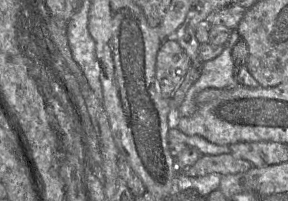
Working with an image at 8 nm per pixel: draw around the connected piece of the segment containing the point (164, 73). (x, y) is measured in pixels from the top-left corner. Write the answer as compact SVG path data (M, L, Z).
M175 39L162 42L156 58L156 80L161 95L169 99L191 66L191 59Z

